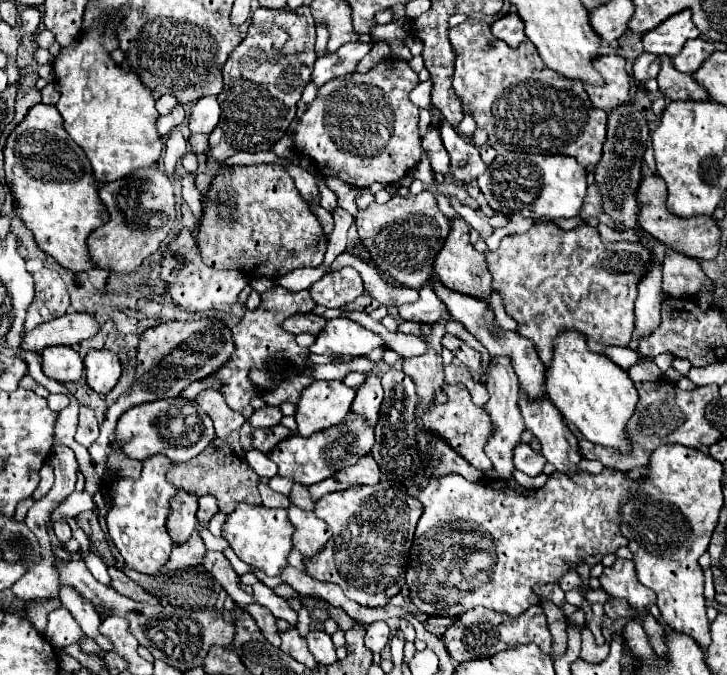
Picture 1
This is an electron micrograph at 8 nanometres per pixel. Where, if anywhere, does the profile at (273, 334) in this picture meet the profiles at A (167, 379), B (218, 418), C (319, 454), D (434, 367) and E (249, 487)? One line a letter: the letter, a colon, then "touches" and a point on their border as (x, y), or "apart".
A: touches (232, 352)
B: touches (230, 406)
C: apart
D: apart
E: apart

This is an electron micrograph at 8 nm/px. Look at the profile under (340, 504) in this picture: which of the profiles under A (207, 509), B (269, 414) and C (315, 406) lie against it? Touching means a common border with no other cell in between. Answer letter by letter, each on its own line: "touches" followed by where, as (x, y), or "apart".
A: apart
B: apart
C: apart

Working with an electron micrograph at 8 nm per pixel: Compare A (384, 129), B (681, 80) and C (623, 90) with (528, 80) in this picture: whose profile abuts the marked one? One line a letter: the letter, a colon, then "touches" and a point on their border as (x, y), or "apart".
A: apart
B: apart
C: touches (590, 100)

